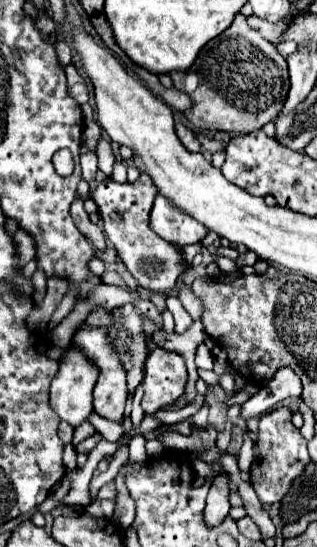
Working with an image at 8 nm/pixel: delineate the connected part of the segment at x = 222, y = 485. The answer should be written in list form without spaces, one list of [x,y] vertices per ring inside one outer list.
[[[220,474],[210,492],[208,492],[208,502],[204,508],[204,520],[208,526],[218,526],[222,518],[228,516],[230,502],[228,502],[228,474]]]

